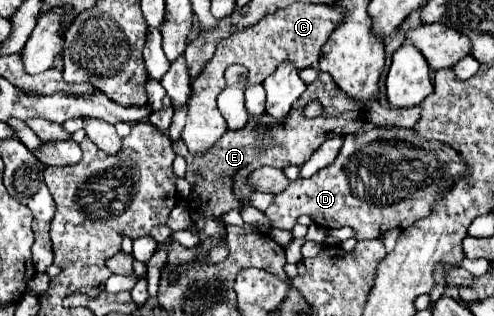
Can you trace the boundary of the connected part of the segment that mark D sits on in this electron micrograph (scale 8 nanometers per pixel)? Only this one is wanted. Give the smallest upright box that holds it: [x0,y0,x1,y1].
[264,129,466,241]

